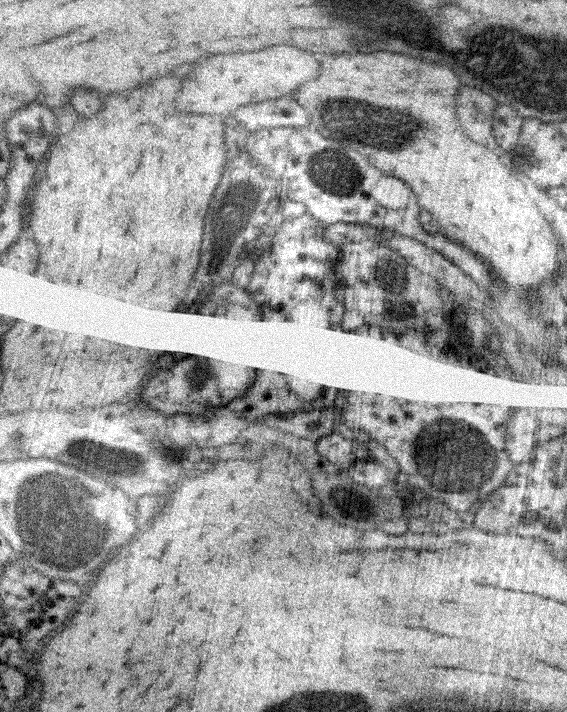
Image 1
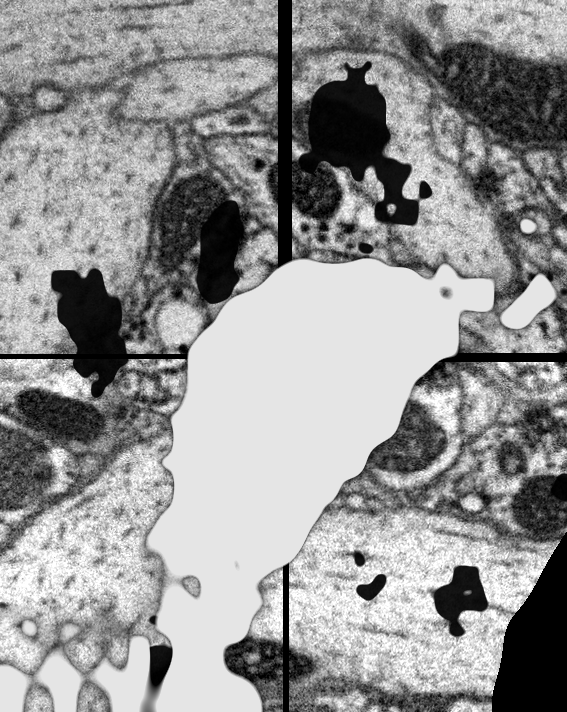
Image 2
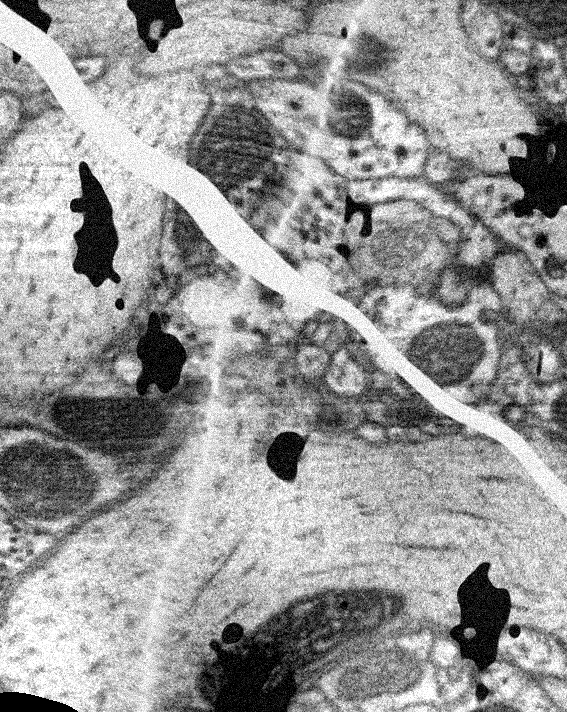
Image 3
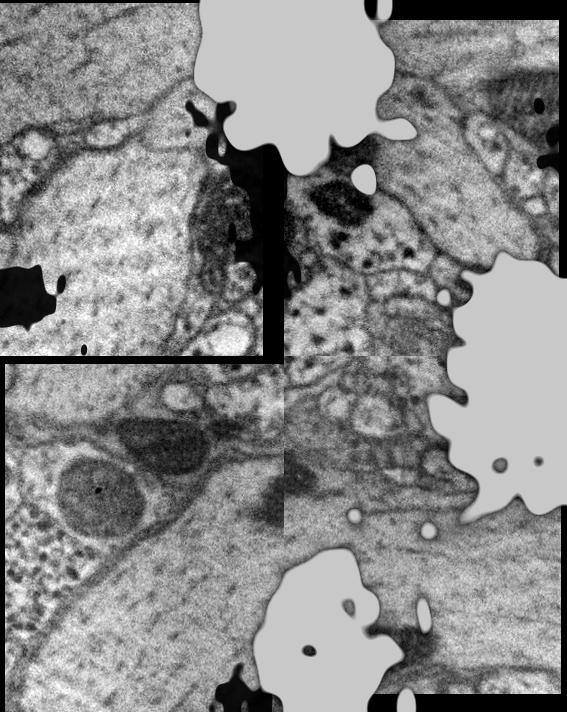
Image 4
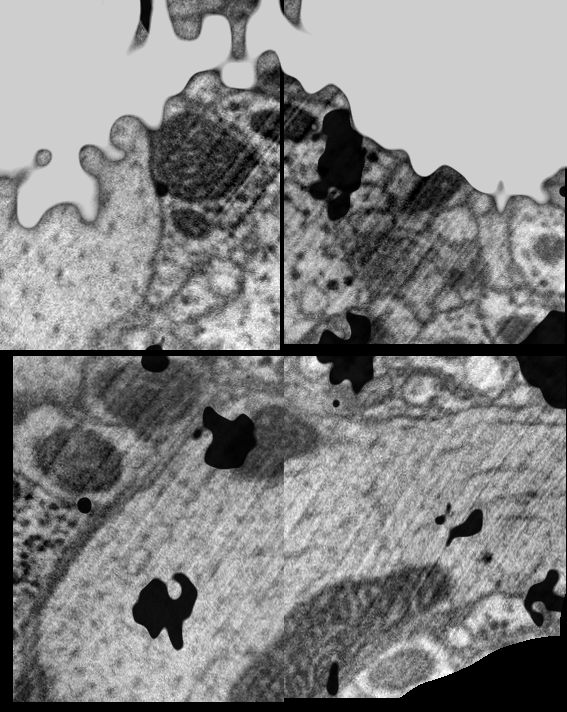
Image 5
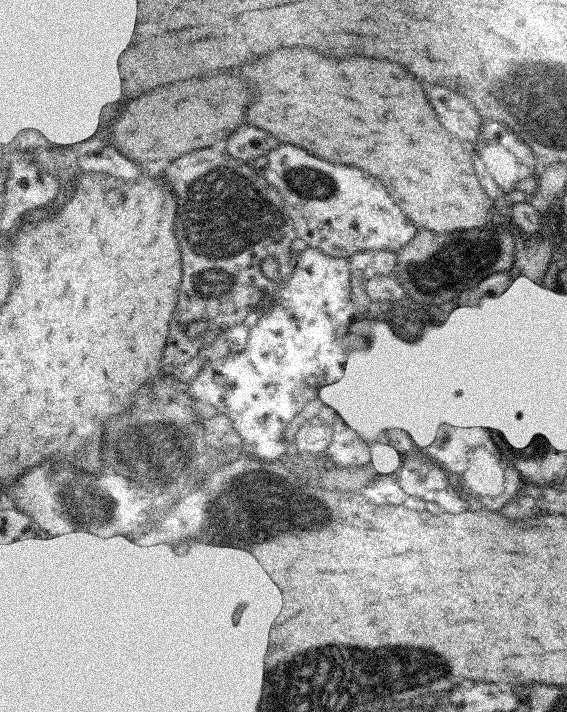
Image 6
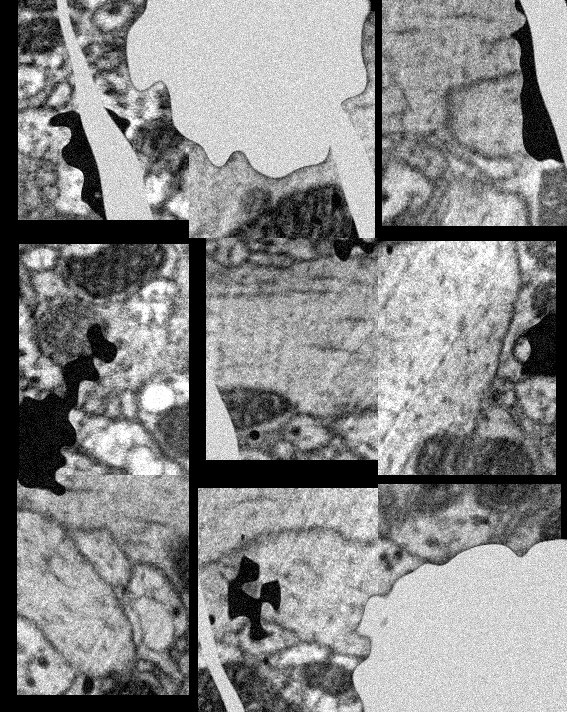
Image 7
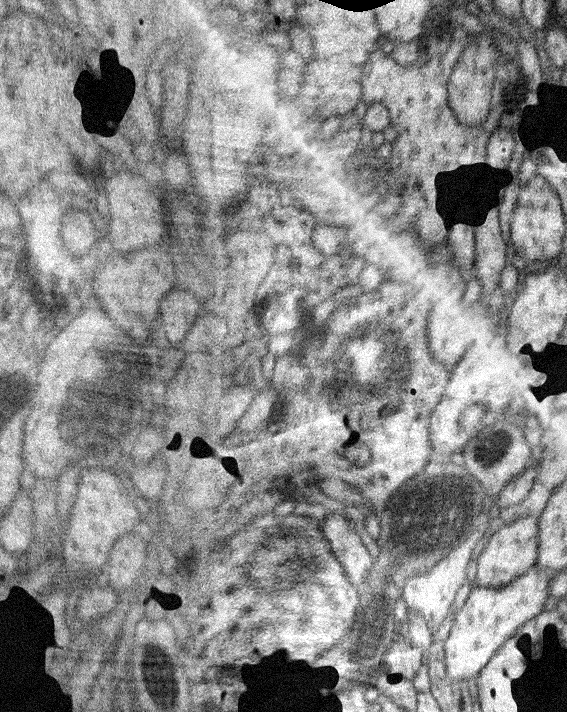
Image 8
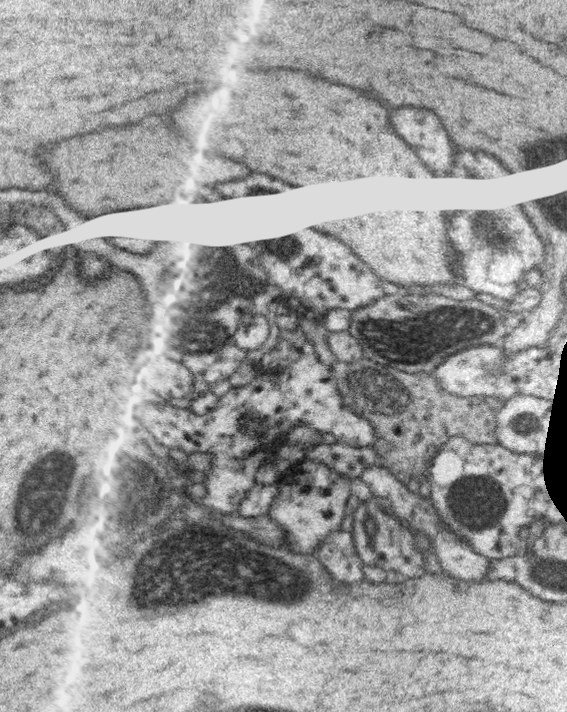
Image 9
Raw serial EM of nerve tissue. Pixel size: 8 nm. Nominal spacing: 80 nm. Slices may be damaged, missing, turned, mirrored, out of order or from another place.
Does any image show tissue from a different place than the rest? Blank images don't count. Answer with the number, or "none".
8

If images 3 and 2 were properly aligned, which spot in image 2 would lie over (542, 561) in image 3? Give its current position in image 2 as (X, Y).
(492, 630)

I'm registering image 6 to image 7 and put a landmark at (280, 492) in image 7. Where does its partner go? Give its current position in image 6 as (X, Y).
(257, 13)

